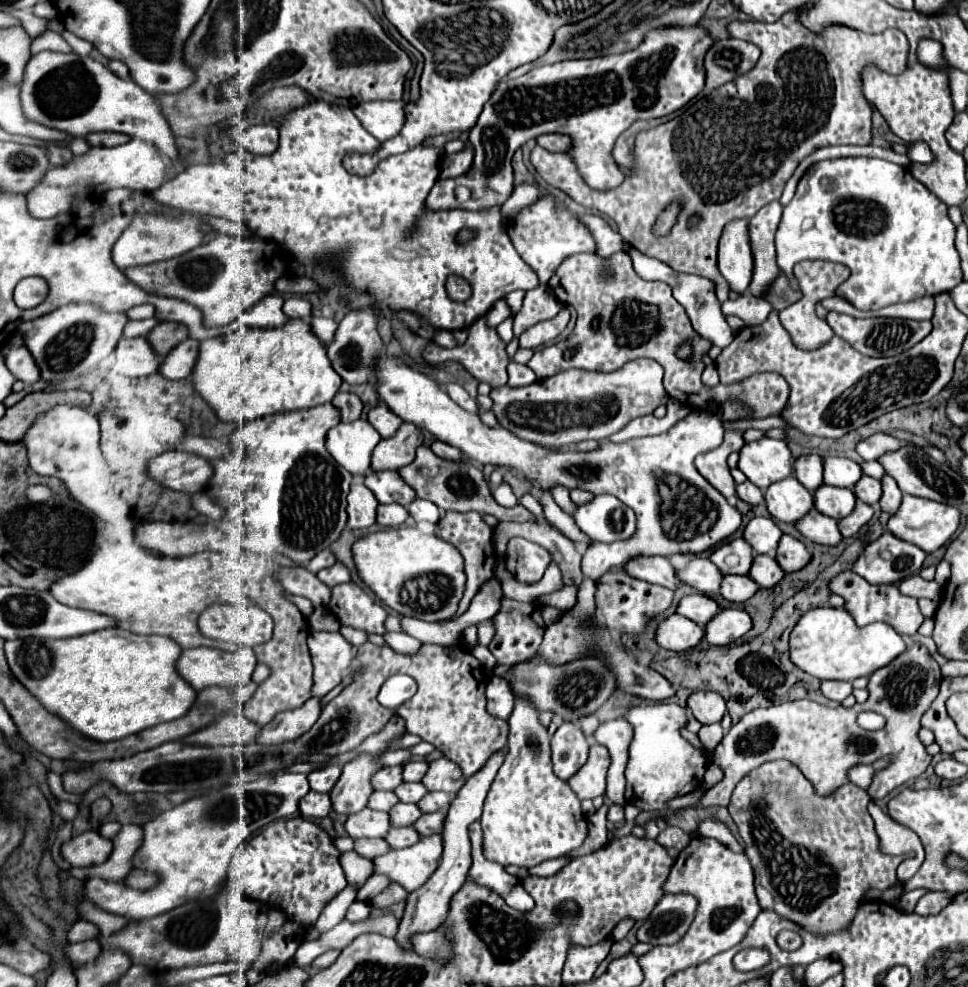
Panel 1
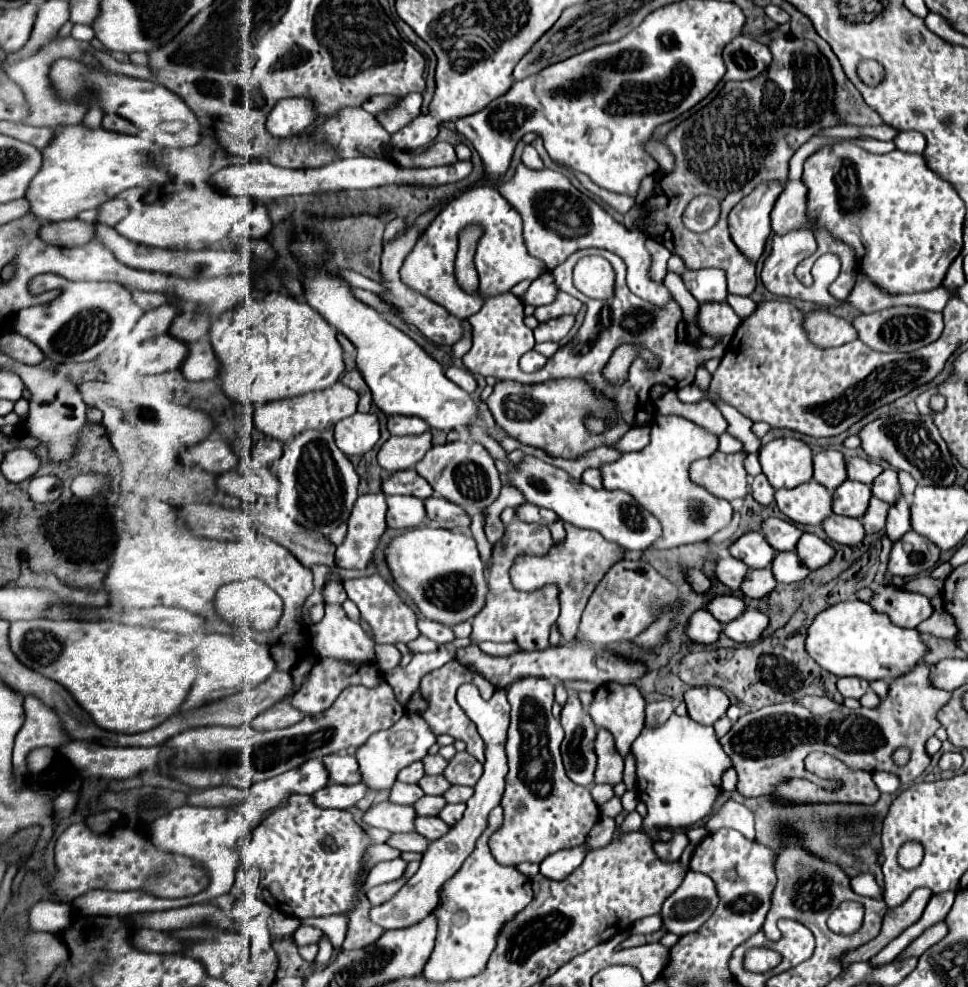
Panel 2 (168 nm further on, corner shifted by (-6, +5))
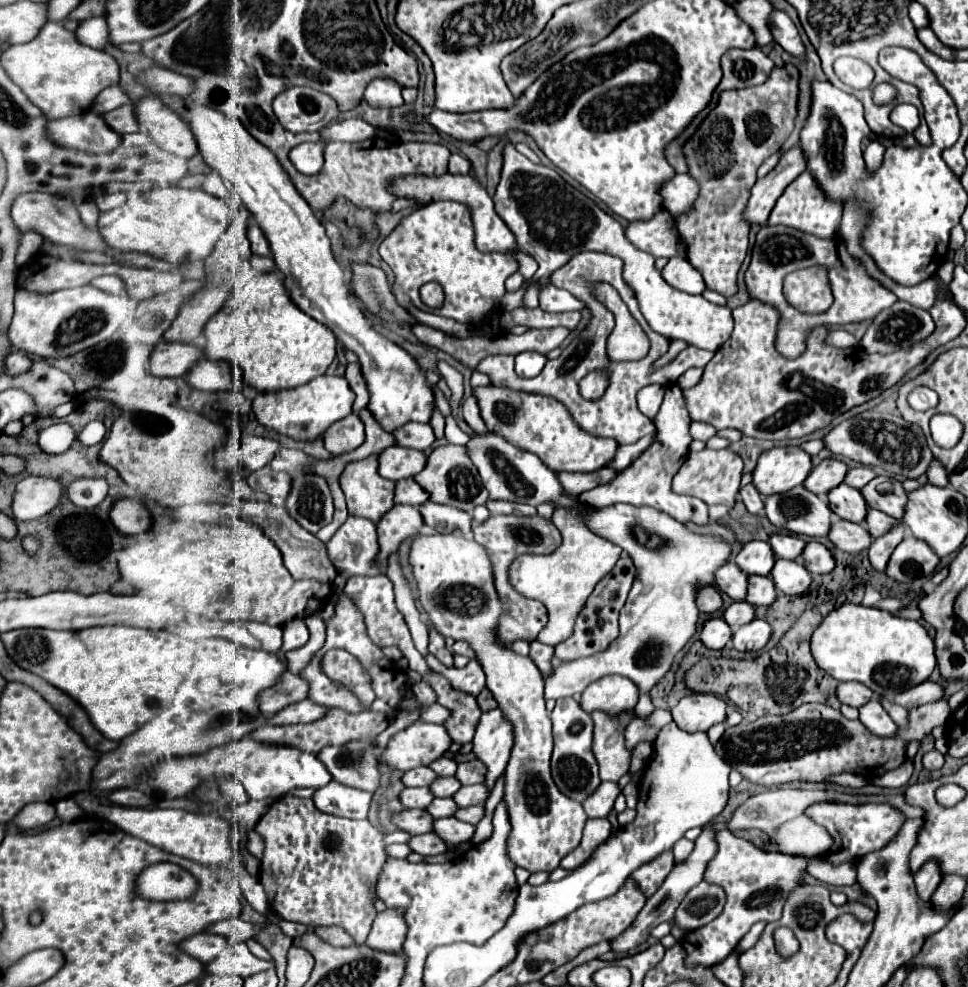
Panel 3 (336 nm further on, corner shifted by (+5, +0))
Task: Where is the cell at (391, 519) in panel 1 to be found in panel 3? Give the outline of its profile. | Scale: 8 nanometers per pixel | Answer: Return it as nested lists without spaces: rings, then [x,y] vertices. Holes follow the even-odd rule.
[[[393,505],[391,511],[387,511],[387,513],[381,517],[381,521],[377,523],[377,535],[379,535],[377,565],[383,569],[383,573],[385,573],[387,565],[389,565],[389,563],[387,563],[389,555],[393,555],[393,553],[397,551],[397,547],[399,547],[399,543],[401,543],[403,539],[417,535],[421,527],[423,527],[423,517],[421,517],[421,513],[417,511],[417,507],[411,507],[411,505]]]

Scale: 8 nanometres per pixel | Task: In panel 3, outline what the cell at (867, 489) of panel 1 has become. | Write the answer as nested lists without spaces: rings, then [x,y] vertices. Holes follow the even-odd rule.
[[[879,475],[873,481],[869,481],[861,489],[861,493],[863,493],[869,507],[879,509],[879,511],[883,511],[883,513],[887,513],[889,517],[895,517],[895,519],[903,517],[907,493],[903,491],[901,483],[895,477]]]

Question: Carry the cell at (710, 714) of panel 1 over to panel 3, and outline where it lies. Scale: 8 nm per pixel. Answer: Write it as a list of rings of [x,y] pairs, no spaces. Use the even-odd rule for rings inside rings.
[[[689,693],[673,709],[673,721],[683,731],[707,731],[711,725],[725,721],[727,703],[715,695]]]

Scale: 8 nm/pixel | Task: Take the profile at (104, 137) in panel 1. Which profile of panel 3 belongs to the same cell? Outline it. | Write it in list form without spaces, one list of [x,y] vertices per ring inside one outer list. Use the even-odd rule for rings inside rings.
[[[127,103],[123,107],[117,107],[109,113],[103,115],[105,123],[119,135],[125,135],[125,133],[135,133],[139,131],[139,123],[135,119],[135,113],[133,113],[133,105]]]

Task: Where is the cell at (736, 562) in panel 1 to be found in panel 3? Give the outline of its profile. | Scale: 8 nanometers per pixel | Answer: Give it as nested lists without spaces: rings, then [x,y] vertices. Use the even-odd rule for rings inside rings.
[[[749,541],[741,547],[741,551],[733,559],[747,575],[769,575],[773,569],[773,551],[765,541]]]

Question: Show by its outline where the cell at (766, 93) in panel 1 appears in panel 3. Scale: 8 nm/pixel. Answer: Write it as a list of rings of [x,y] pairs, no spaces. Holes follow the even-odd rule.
[[[793,63],[775,67],[763,85],[723,91],[717,105],[683,145],[689,175],[699,185],[699,197],[691,211],[675,217],[675,229],[687,249],[687,261],[703,275],[707,289],[725,297],[737,293],[737,273],[747,255],[749,225],[741,213],[749,189],[757,181],[757,167],[791,135],[797,103],[799,69]]]

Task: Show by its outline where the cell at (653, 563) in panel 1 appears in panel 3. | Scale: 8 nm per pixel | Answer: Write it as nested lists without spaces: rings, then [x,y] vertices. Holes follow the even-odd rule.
[[[705,587],[705,589],[697,589],[697,609],[703,613],[715,613],[717,609],[721,609],[723,601],[721,595],[717,593],[715,587]]]

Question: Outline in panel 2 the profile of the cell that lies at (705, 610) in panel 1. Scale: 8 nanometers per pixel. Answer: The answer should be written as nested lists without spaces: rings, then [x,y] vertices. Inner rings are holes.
[[[716,596],[706,606],[706,610],[710,610],[712,616],[716,616],[716,620],[720,620],[724,624],[736,620],[746,608],[748,606],[740,596]]]

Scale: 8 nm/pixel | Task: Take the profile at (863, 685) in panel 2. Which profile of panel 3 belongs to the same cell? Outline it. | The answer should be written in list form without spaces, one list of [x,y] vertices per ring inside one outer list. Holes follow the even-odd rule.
[[[849,681],[849,683],[839,683],[837,685],[837,699],[845,705],[851,707],[861,707],[873,697],[873,691],[869,691],[865,685]]]

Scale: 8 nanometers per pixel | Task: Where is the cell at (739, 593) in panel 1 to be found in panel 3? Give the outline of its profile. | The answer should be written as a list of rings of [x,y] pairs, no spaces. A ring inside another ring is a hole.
[[[749,575],[749,589],[747,589],[747,597],[745,601],[753,607],[759,605],[771,605],[775,601],[777,593],[775,593],[775,585],[771,581],[771,577],[763,577],[763,575]]]

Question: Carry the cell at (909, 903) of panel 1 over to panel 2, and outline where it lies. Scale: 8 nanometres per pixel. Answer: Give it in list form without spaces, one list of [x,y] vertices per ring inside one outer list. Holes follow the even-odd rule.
[[[918,888],[918,890],[914,890],[904,904],[900,904],[898,908],[886,912],[880,934],[878,934],[874,940],[870,940],[868,944],[858,946],[856,950],[846,952],[842,962],[844,962],[844,964],[864,962],[864,960],[870,960],[872,956],[876,956],[884,946],[888,946],[896,936],[900,936],[900,932],[902,932],[904,928],[908,928],[910,924],[914,924],[914,922],[922,916],[922,912],[924,912],[930,896],[932,896],[932,892],[930,892],[928,888]]]

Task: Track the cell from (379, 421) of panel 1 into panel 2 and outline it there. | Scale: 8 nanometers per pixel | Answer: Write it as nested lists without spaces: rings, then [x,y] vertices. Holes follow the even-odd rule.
[[[392,416],[388,418],[388,430],[392,436],[418,436],[430,430],[430,426],[418,416]]]

